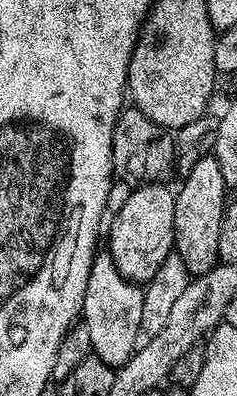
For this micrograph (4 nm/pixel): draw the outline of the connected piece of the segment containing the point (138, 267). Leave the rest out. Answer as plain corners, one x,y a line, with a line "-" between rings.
166,182
140,183
127,195
127,200
119,207
115,220
111,223
111,248
109,254
113,265
117,265
117,273
131,283
145,285
161,269
161,261
173,254
175,249
175,226
173,213
175,212
175,191
167,188

